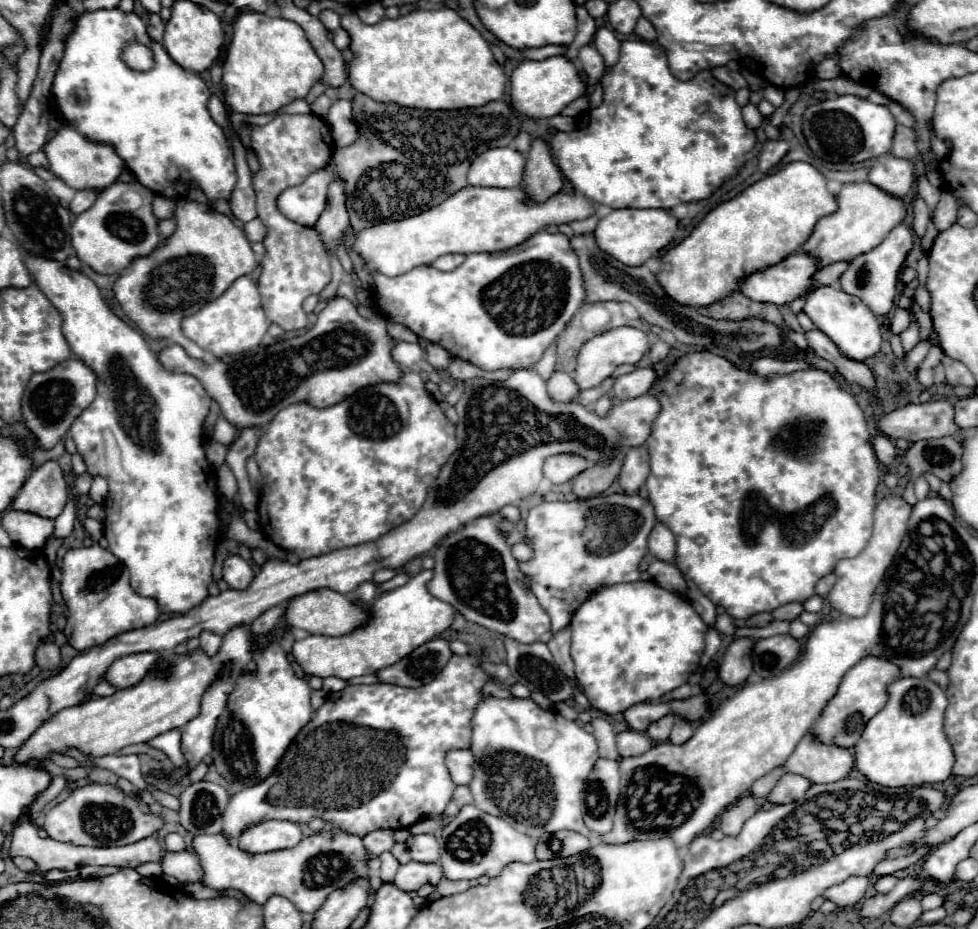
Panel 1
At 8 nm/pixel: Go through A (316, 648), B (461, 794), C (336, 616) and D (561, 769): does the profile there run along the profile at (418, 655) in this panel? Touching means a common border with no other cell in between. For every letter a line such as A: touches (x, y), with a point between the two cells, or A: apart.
A: touches (407, 654)
B: apart
C: apart
D: apart

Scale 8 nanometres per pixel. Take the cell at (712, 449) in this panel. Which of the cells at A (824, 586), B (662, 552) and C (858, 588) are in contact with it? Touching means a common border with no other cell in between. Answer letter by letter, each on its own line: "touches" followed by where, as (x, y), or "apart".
A: touches (819, 580)
B: touches (672, 534)
C: touches (866, 543)

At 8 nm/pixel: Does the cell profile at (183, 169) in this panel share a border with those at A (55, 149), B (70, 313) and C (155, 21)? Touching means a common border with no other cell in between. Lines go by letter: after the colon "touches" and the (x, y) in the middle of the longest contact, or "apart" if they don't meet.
A: touches (97, 143)
B: apart
C: touches (150, 36)

